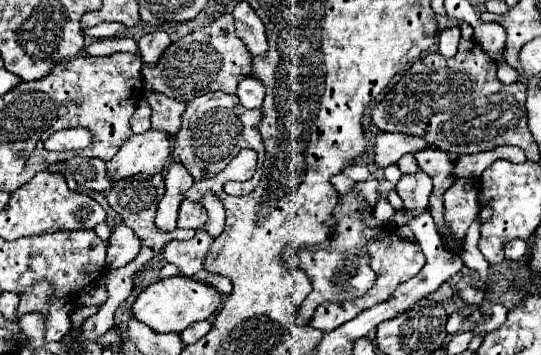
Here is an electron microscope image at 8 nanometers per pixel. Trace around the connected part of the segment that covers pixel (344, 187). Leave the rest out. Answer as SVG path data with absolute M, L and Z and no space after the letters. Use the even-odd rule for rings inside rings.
M338 174L338 176L334 176L334 188L342 194L342 196L348 196L350 192L354 192L354 188L356 188L356 180L352 180L352 178L348 178L346 174Z

